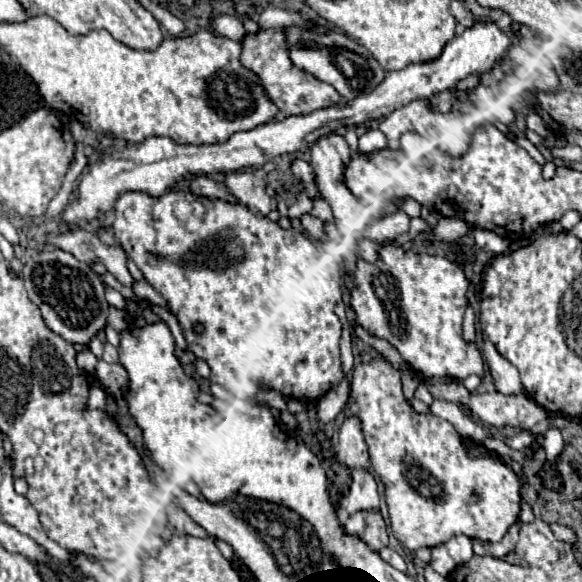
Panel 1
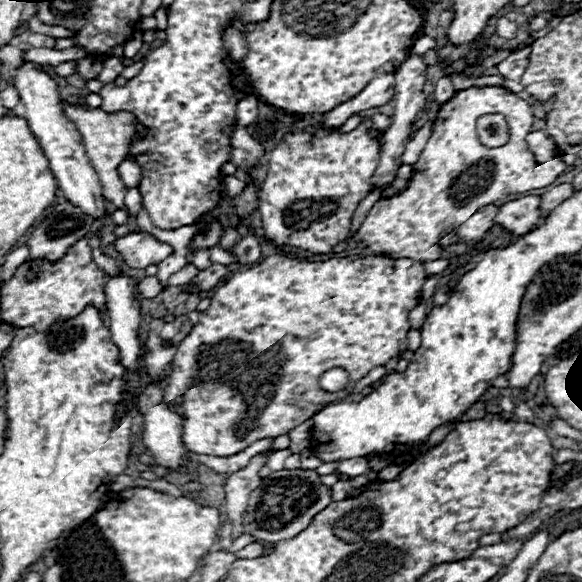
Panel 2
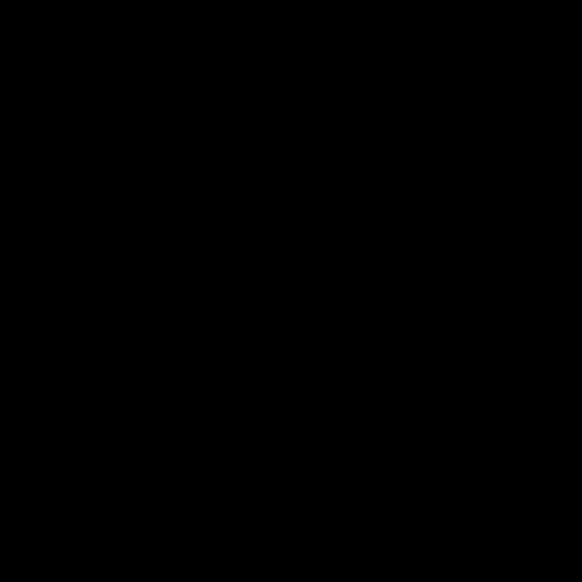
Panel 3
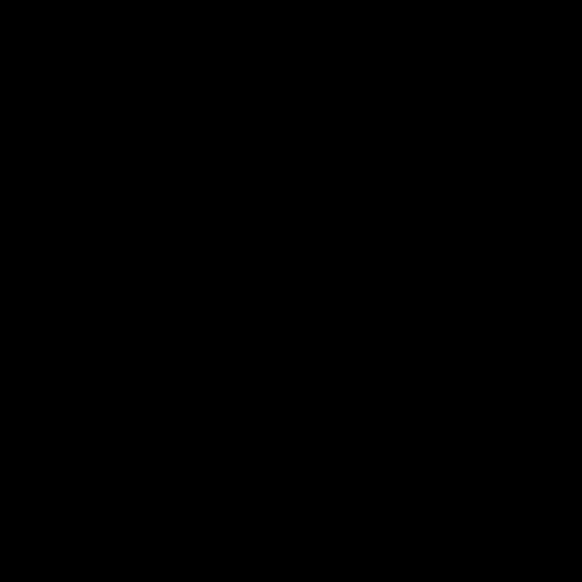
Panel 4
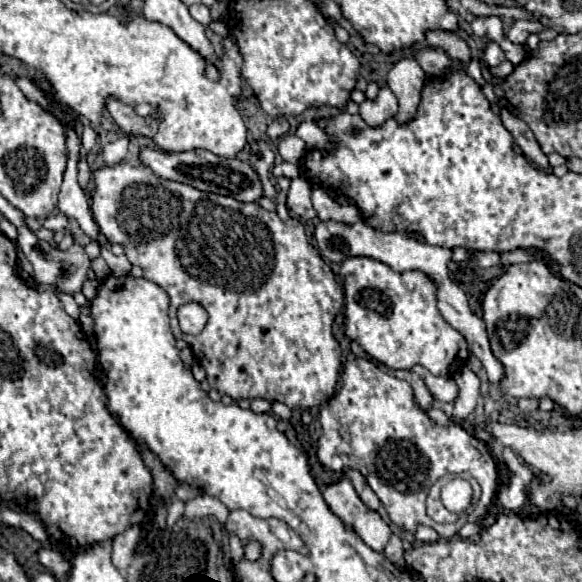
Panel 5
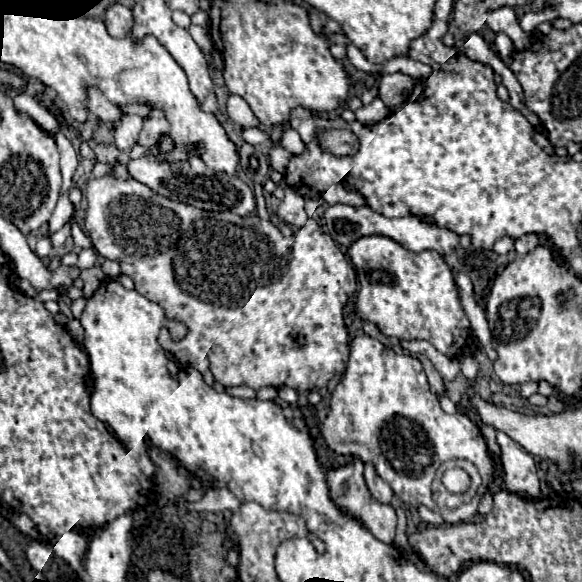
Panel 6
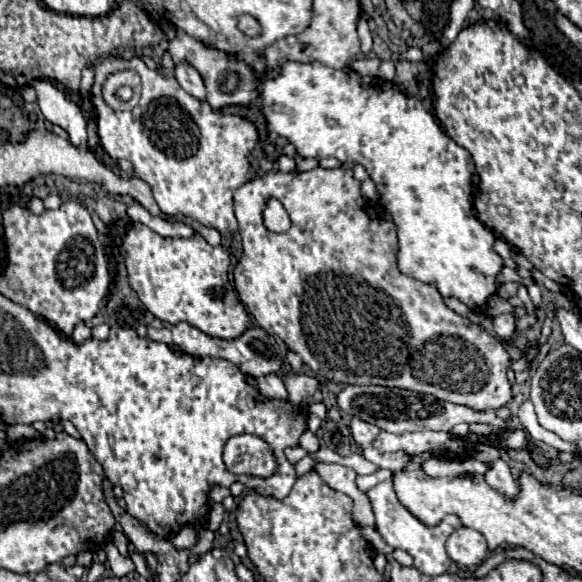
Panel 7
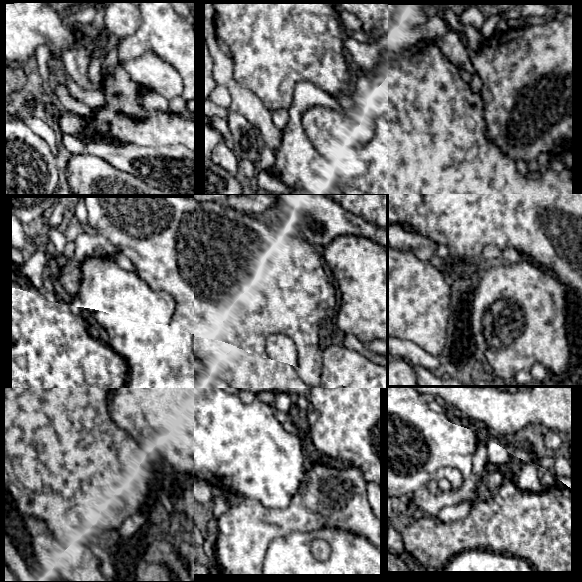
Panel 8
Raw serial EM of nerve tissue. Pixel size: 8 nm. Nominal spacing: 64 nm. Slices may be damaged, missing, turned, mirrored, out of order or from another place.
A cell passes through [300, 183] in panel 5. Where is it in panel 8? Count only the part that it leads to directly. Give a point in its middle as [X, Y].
[255, 204]

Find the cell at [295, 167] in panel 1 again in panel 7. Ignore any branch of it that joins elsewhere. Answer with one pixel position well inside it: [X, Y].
[309, 443]

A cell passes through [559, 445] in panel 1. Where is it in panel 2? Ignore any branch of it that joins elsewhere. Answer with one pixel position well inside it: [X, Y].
[421, 44]

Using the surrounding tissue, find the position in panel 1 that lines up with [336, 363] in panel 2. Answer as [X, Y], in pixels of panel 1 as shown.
[215, 329]

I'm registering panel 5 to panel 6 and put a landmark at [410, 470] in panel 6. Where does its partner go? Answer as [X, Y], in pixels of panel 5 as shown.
[403, 485]

